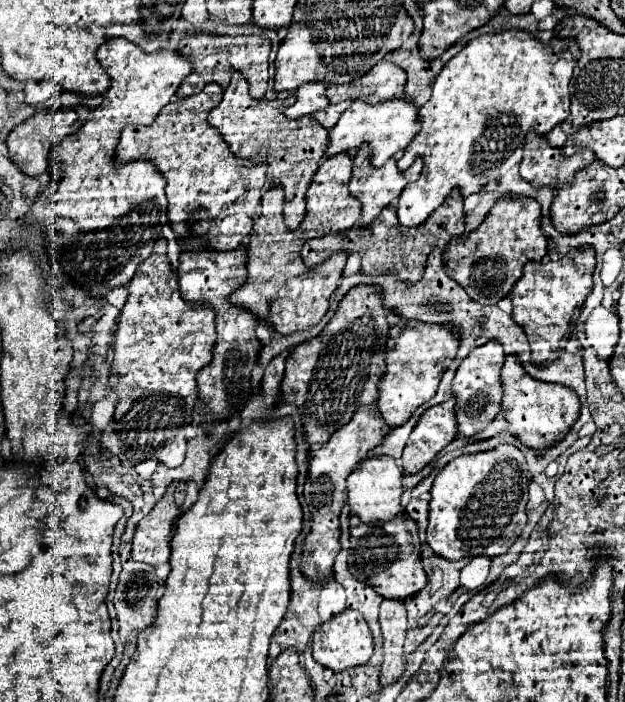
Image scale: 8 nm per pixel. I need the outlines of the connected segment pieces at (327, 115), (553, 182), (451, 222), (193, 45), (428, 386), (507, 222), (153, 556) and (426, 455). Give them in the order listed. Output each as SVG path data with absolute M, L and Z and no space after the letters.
M350 102L330 104L326 110L318 110L318 114L314 114L312 118L314 118L318 124L322 124L326 130L330 130L330 128L338 122L338 118L342 116L342 112L344 112L348 106L350 106Z
M528 134L524 142L524 158L520 162L520 178L538 188L560 188L570 184L576 172L584 170L590 162L594 162L590 150L580 150L570 158L562 158L562 152L552 148L546 138Z
M452 190L450 198L434 210L434 214L416 228L406 230L406 226L398 226L398 218L394 214L394 208L384 210L366 230L346 230L342 234L330 234L324 238L314 238L312 242L306 242L300 256L306 262L306 266L312 270L320 266L324 260L328 260L336 252L358 252L362 266L360 270L364 274L394 274L398 280L406 284L416 284L424 276L426 258L432 252L434 246L440 242L448 244L452 238L464 234L464 212L462 212L462 196L458 190Z
M194 34L184 36L176 48L182 56L186 56L192 62L192 74L184 78L180 84L176 96L188 98L192 94L198 94L206 84L216 82L222 86L222 90L228 86L232 72L242 72L250 86L250 96L254 100L260 100L266 92L268 82L268 54L270 54L270 42L262 36L212 36L212 34Z
M400 320L396 326L390 328L388 342L386 342L386 372L378 382L378 400L376 406L390 428L402 426L414 414L418 406L428 402L436 390L438 382L454 360L458 352L458 330L448 330L448 326L440 324L422 324Z
M502 198L490 210L478 230L462 242L450 242L444 252L444 270L478 304L496 304L506 298L522 276L526 262L540 262L548 252L548 240L540 228L540 206L532 198Z
M174 482L168 488L168 494L152 508L152 512L138 522L132 540L132 558L136 562L144 562L150 566L168 562L170 542L174 536L174 522L180 516L182 502L184 484Z
M450 398L438 406L432 406L420 416L416 430L410 434L402 454L402 468L406 474L418 474L442 448L456 438L454 404L454 398Z

